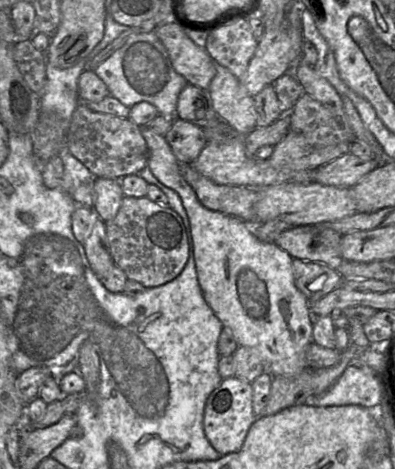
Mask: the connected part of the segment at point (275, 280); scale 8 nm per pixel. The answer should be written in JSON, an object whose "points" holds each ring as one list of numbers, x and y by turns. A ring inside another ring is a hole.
{"points":[[139,126,141,127,141,133,144,137,147,147,148,147,148,165,147,167,150,169,152,174,166,187,175,191,178,196,180,197,184,209,188,215,193,243,194,243,194,259,195,259,195,266,196,266,196,273,199,282,199,286,202,290,203,297,207,304,210,306,216,317,221,321,224,327,228,327,233,335,239,346,247,346,254,348,258,351,262,361,265,364,265,373,269,373,272,376,296,376,301,374,304,371,309,369,306,360,306,351,309,345,313,342,313,316,310,310,310,304,306,296,296,287,294,281,294,273,293,273,293,258,291,255,276,245,275,243,268,243,259,240,256,235,254,234,253,227,250,226,245,221,238,219,234,216,226,215,224,213,218,211,212,211,205,208,200,201,198,200,196,193,192,189,192,187,186,182,180,172,180,163,178,162,177,158,175,157,171,147,165,140,164,136,161,136,151,129,147,128,146,126]]}

